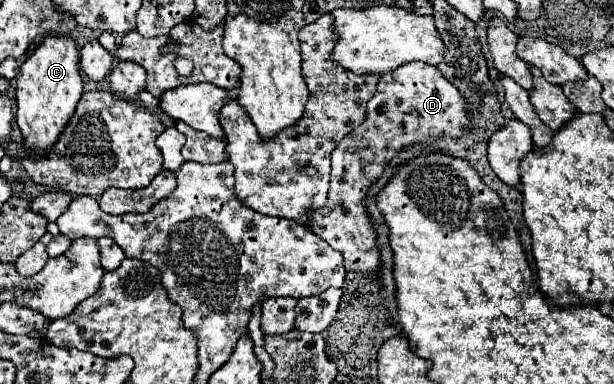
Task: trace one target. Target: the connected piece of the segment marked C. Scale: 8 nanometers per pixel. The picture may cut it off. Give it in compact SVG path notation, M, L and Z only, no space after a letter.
M46 36L42 44L24 60L16 80L16 120L24 136L24 144L42 156L54 140L58 140L62 128L66 128L74 108L82 96L80 76L80 52L72 36Z

